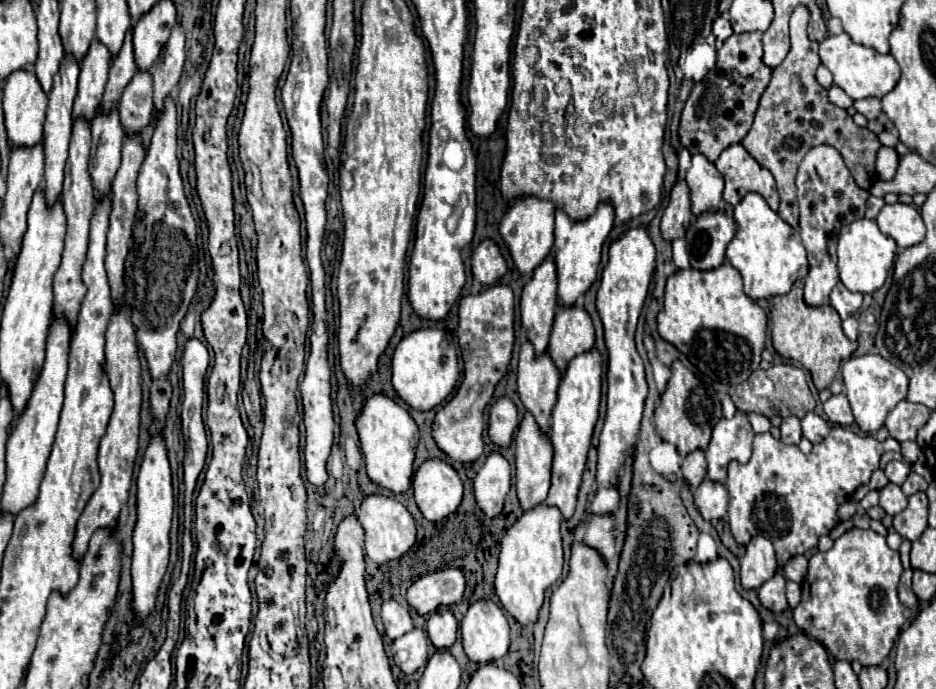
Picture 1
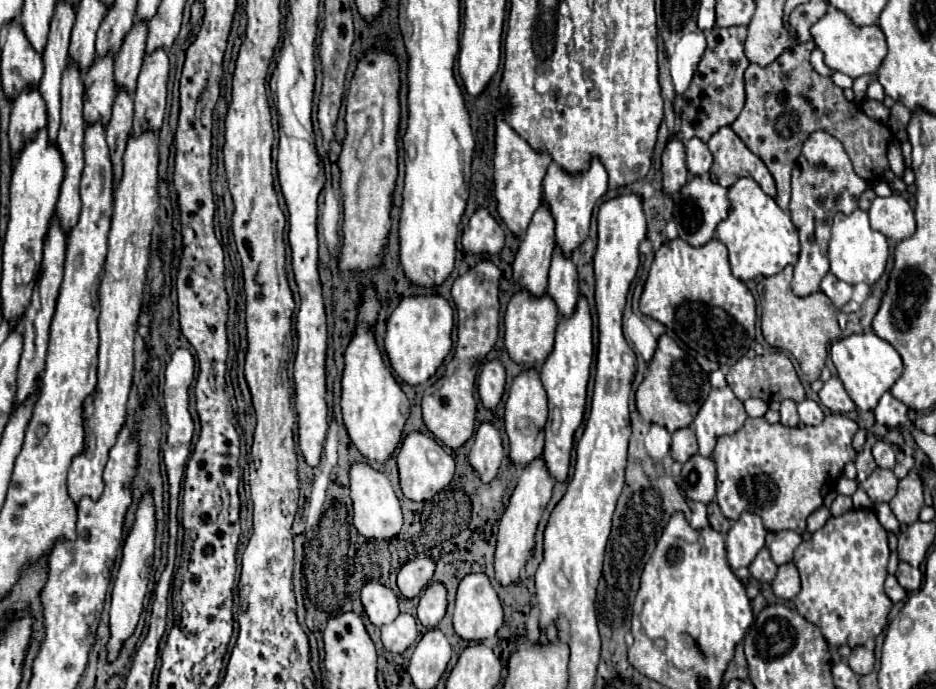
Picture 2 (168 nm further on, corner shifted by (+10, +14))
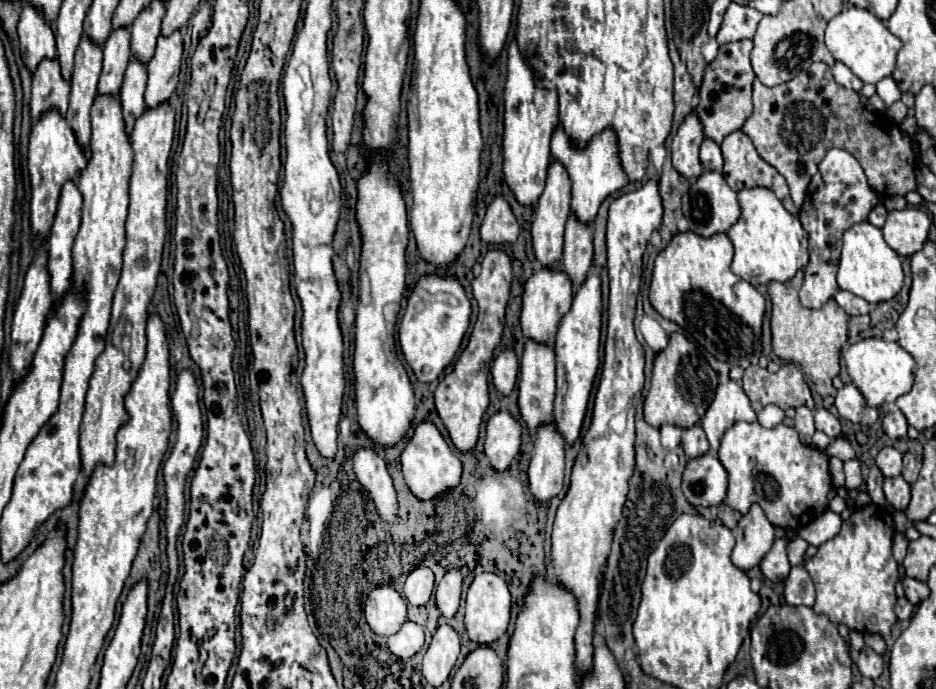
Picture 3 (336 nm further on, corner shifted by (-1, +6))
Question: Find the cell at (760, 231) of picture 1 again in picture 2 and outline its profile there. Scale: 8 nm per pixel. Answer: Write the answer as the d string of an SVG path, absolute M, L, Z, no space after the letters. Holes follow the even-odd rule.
M739 178L729 188L731 210L717 226L717 238L729 250L731 272L739 280L759 280L779 274L787 264L799 258L799 236L789 214L781 210L771 196L767 196L753 178Z

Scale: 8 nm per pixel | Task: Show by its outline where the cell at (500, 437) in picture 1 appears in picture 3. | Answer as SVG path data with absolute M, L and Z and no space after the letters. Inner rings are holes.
M504 348L492 364L494 386L498 388L498 392L508 396L516 384L516 376L518 376L518 358L512 348Z

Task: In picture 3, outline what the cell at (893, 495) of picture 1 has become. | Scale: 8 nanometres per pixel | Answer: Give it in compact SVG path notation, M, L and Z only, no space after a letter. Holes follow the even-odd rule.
M902 476L886 478L884 494L886 494L886 500L898 510L906 510L910 504L910 484Z

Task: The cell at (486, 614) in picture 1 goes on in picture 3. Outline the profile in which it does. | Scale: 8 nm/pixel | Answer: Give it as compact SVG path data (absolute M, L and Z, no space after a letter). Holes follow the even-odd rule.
M482 572L478 574L466 594L466 632L470 636L472 642L476 644L490 644L494 640L498 640L510 622L510 592L508 586L504 582L504 578L500 578L498 574L492 572Z

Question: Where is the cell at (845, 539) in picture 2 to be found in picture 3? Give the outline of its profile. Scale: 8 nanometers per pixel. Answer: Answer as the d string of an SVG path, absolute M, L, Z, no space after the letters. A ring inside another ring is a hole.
M866 504L862 508L856 508L848 520L842 522L842 530L824 542L818 548L818 554L810 560L806 560L804 568L808 570L810 578L814 580L816 586L816 604L814 612L826 614L832 624L846 624L850 630L858 632L878 632L884 638L890 636L890 626L896 622L894 614L894 604L896 604L896 594L894 594L894 584L898 582L898 564L892 558L892 538L894 538L894 520L892 514L878 506L878 504Z

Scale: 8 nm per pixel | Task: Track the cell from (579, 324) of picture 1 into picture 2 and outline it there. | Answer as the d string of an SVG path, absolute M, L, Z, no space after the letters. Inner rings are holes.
M555 248L551 270L549 270L549 298L557 304L559 316L571 318L579 300L579 286L577 286L577 270L571 258L563 258L561 250Z

